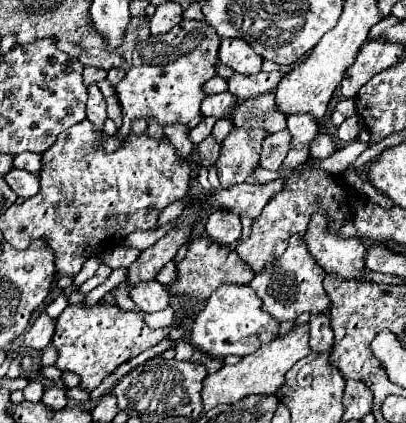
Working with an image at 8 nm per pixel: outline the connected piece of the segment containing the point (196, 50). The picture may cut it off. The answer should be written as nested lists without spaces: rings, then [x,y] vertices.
[[[183,19],[175,29],[163,35],[151,35],[141,41],[133,51],[133,67],[117,85],[117,97],[123,113],[123,125],[117,131],[117,137],[125,139],[131,133],[131,125],[137,119],[157,121],[159,125],[183,123],[187,125],[201,111],[201,101],[207,97],[203,91],[205,81],[217,75],[217,51],[219,37],[213,27],[205,21],[187,21]]]

